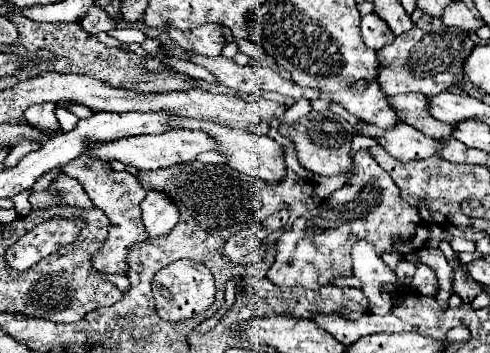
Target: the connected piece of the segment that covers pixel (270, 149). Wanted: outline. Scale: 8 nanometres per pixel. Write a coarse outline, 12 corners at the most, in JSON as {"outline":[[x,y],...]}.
{"outline":[[195,118],[175,128],[205,130],[229,166],[267,184],[285,180],[281,146],[269,138]]}

